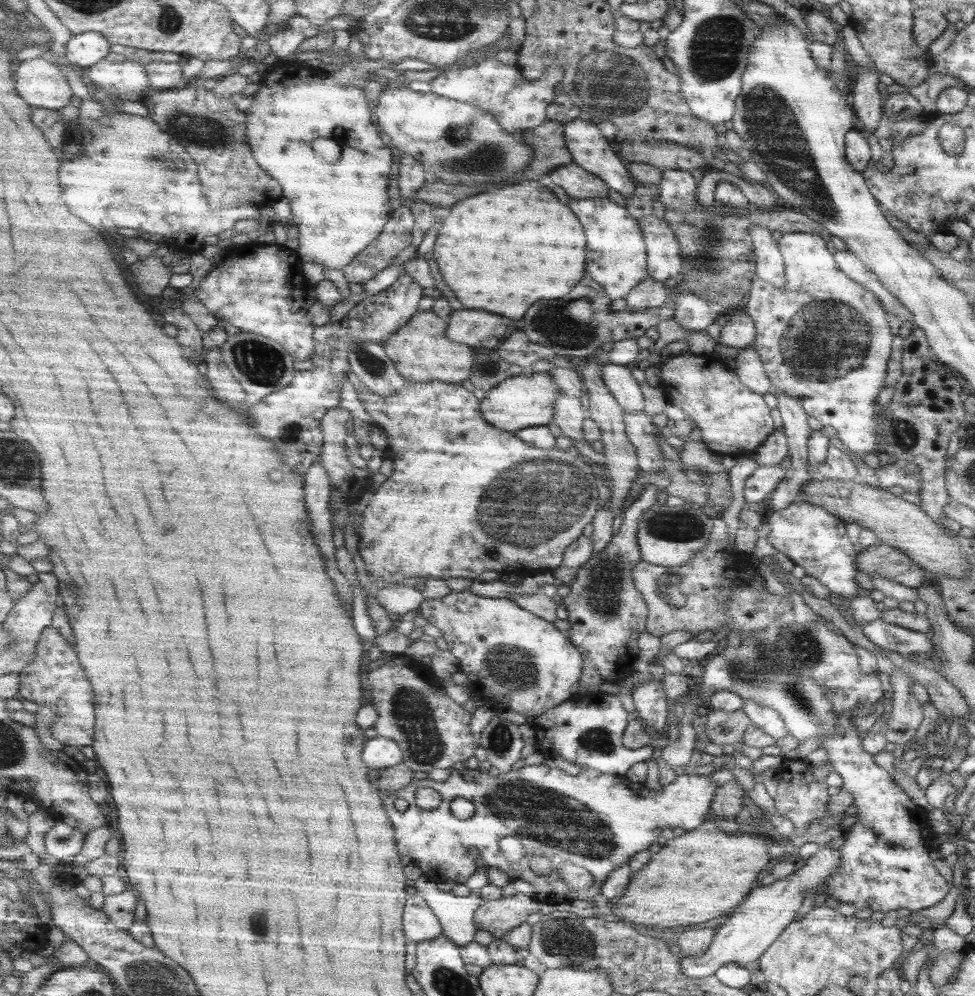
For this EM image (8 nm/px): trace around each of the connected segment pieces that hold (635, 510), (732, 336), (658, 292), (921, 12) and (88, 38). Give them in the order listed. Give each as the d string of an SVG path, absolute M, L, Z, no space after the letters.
M643 484L641 496L637 502L627 504L623 514L623 526L613 536L611 544L595 552L587 564L577 568L573 582L569 582L569 594L561 600L561 608L569 612L567 622L571 628L567 630L567 636L571 642L581 650L585 656L585 662L593 664L593 670L605 678L605 682L617 684L625 680L627 676L635 676L635 664L641 650L637 646L639 636L647 632L649 624L649 606L645 598L641 596L641 590L637 590L637 582L633 580L635 568L643 562L641 556L641 524L645 518L645 512L661 504L669 496L667 490L655 486L655 484Z
M739 308L733 312L727 312L727 322L721 328L721 344L729 348L747 348L755 340L755 326L747 318L747 314Z
M645 278L645 282L637 284L637 288L633 288L633 292L625 296L625 304L629 312L647 312L653 308L661 308L667 298L669 290L665 288L663 282Z
M915 8L913 10L913 40L915 46L927 50L947 28L947 20L939 10Z
M85 32L71 38L71 42L65 48L67 62L73 66L79 66L83 70L93 68L95 64L101 64L107 54L111 54L113 48L109 40L99 32Z

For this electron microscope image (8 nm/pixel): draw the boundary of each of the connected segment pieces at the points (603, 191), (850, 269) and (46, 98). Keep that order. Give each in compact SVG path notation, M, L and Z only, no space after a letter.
M571 162L571 164L551 172L547 176L545 184L561 188L563 192L567 192L569 198L575 198L575 200L609 198L609 186L595 174L583 170L577 162Z
M849 250L837 252L835 258L837 258L837 264L839 264L839 270L841 270L843 274L847 274L853 282L861 284L865 290L873 292L873 296L877 296L877 300L881 302L881 306L883 306L887 312L895 314L901 324L903 324L903 322L911 322L909 310L905 310L905 308L899 304L899 300L897 300L891 292L887 292L887 290L881 286L881 282L877 280L877 276L875 276L873 272L869 272L867 266L865 266L859 258L855 258Z
M41 56L19 64L17 92L21 92L33 108L61 112L61 108L71 104L73 84L69 82L65 70Z

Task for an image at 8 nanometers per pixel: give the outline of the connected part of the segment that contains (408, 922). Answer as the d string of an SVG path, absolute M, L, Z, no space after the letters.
M417 892L415 896L409 896L405 908L405 936L409 936L411 942L421 944L427 940L437 940L443 932L445 928L435 910L427 906L425 894Z

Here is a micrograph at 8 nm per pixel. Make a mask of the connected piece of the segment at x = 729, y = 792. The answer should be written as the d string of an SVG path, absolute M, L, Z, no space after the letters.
M737 782L723 784L717 790L705 824L693 832L685 832L683 836L669 840L645 868L633 872L631 886L625 890L625 894L609 902L611 914L621 922L655 928L661 932L675 930L679 926L689 930L717 924L729 916L729 910L739 906L745 894L753 888L757 872L767 864L767 846L763 840L755 840L753 832L743 832L739 828L729 836L717 824L719 820L741 814L743 796L745 794Z

